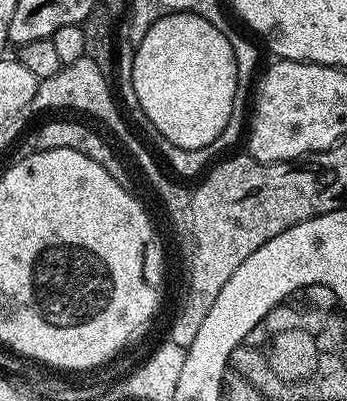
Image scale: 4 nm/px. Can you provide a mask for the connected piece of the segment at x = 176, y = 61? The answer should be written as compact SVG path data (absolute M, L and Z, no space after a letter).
M163 16L163 20L151 24L147 36L143 36L137 46L133 61L133 83L135 96L156 133L167 136L171 144L184 150L203 148L211 144L211 140L215 140L215 136L219 136L219 132L223 132L231 120L231 104L235 104L237 87L237 65L231 40L227 40L227 36L223 36L215 24L203 20L203 16Z

